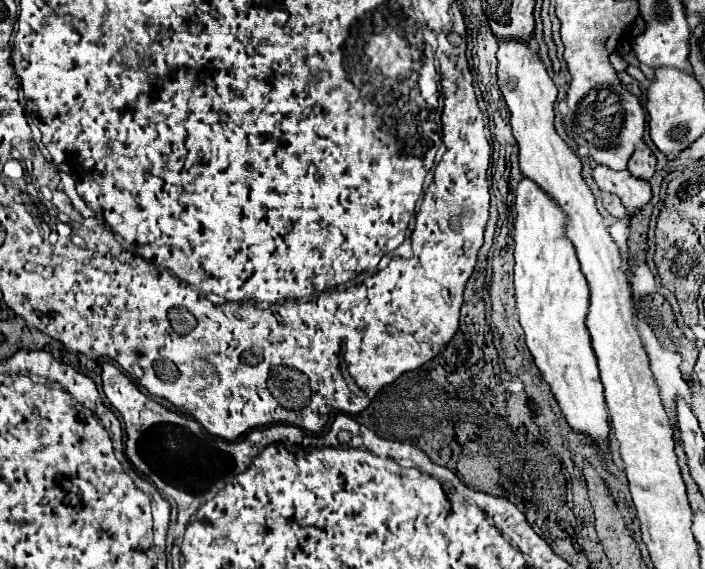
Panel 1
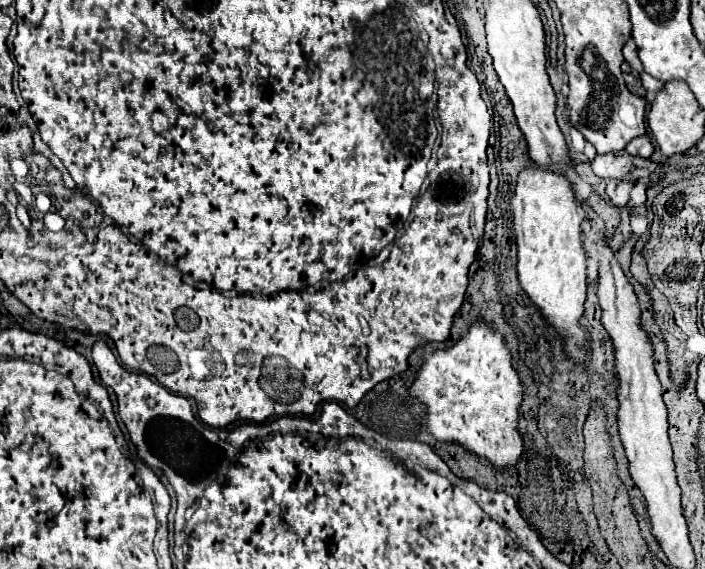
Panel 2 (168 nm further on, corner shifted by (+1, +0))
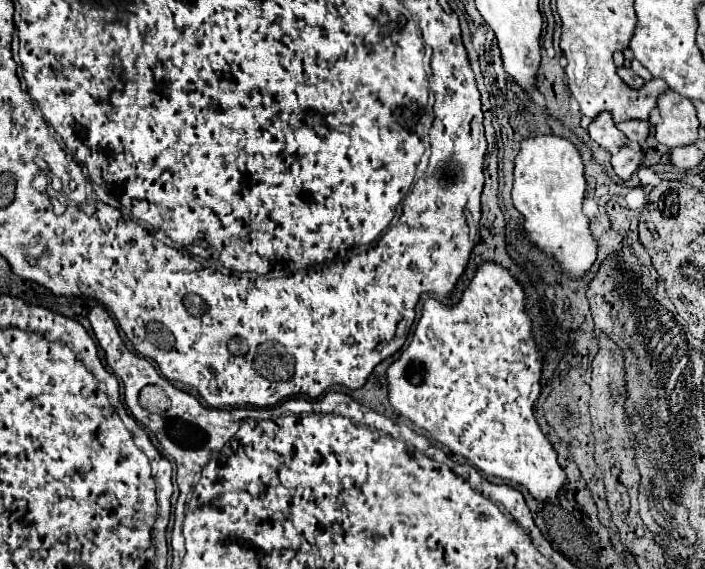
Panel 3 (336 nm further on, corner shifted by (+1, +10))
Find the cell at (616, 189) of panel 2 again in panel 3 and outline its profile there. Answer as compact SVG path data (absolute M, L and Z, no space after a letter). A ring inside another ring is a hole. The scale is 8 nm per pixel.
M630 144L620 146L620 150L618 150L616 154L612 154L614 172L616 172L622 180L630 180L630 176L638 170L642 158L644 158L644 152L642 152L642 150L634 150Z

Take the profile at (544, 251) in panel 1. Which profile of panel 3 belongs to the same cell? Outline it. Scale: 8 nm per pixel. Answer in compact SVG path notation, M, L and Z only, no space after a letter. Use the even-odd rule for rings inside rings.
M554 134L528 136L520 142L514 166L512 200L526 218L528 238L548 256L556 258L568 276L582 276L596 260L598 242L590 232L588 218L582 212L586 180L584 164L576 146Z

